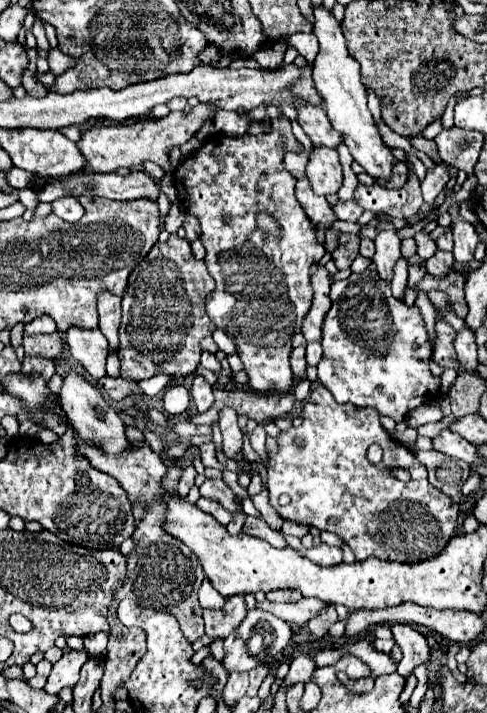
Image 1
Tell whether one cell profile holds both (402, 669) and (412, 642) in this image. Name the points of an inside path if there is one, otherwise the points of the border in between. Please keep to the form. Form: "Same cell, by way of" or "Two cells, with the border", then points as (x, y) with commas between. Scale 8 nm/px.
Same cell, by way of (409, 655)

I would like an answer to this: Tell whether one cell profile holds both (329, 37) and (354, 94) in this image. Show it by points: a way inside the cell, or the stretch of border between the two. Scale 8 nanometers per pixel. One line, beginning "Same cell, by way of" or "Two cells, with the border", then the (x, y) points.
Same cell, by way of (341, 66)

